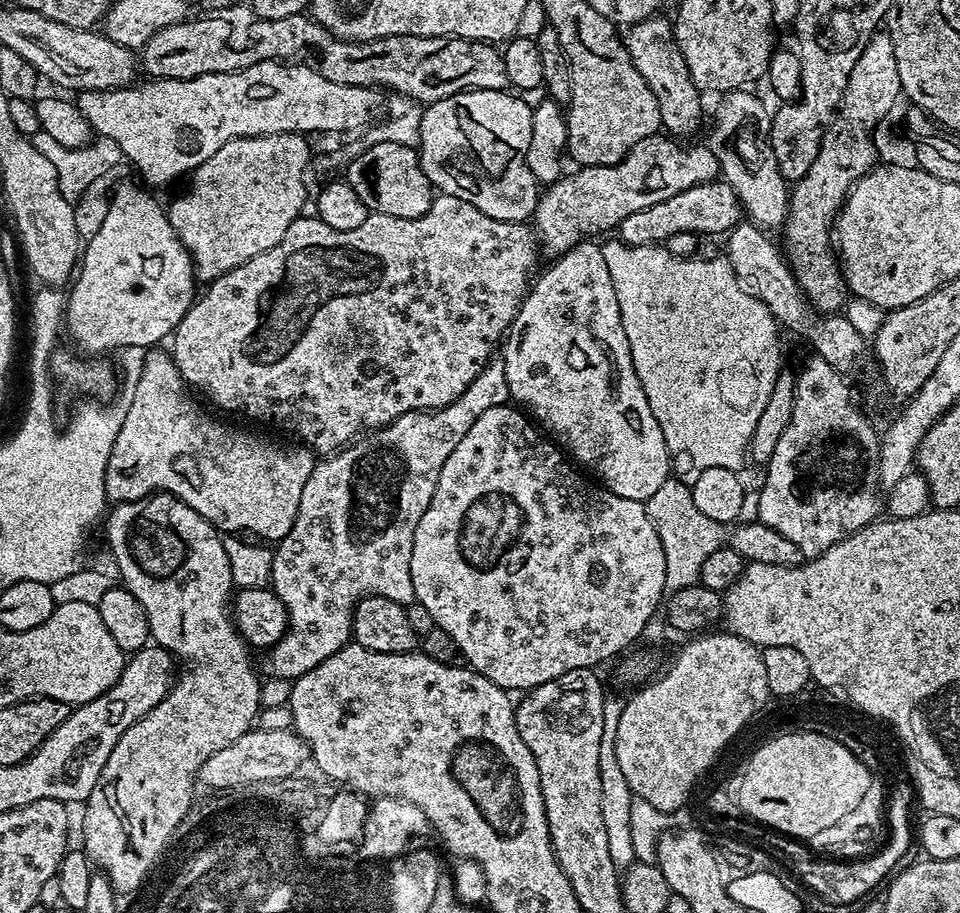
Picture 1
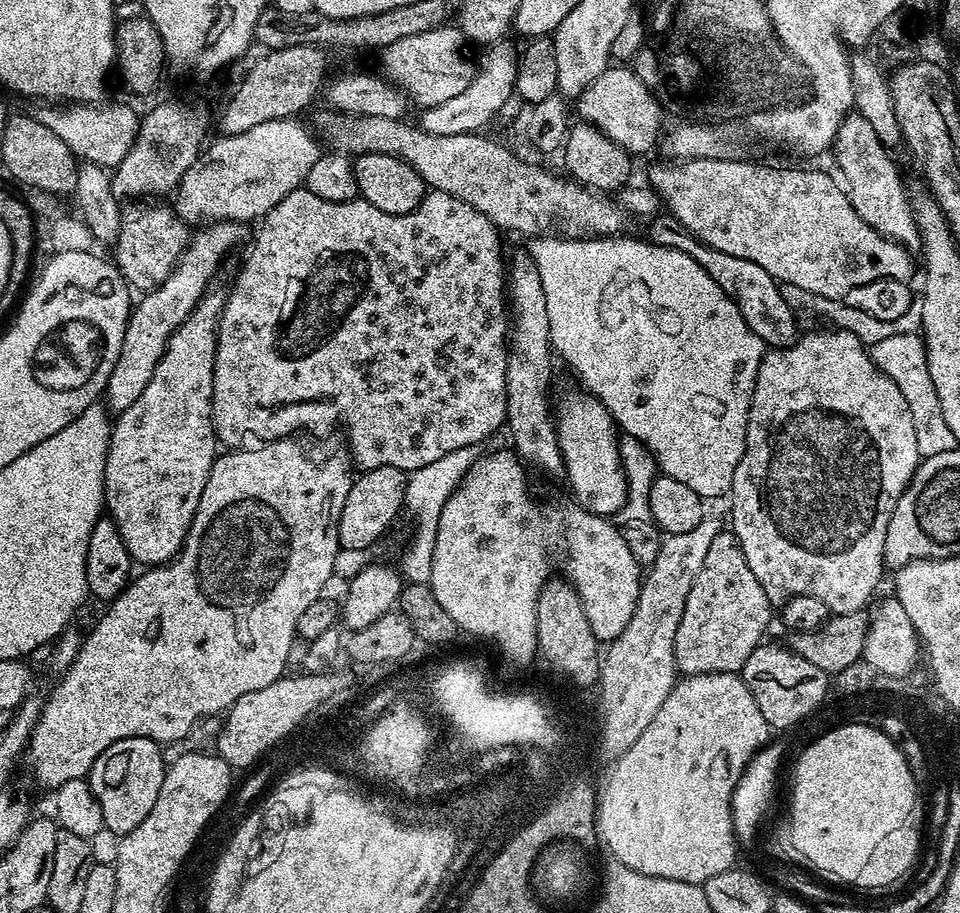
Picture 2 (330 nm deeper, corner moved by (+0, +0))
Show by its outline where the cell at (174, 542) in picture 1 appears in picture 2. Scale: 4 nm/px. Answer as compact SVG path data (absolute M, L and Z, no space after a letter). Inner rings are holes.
M216 291L205 292L186 322L174 330L154 370L154 378L146 382L146 390L142 390L136 401L115 417L112 425L104 471L104 503L133 561L137 565L144 564L140 566L166 564L179 556L198 510L202 490L206 490L206 478L210 478L210 470L218 455L218 441L212 421L212 395L216 339L226 296L223 291Z

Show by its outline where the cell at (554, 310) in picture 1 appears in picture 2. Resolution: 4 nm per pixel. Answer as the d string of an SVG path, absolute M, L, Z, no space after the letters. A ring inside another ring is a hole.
M587 390L579 391L562 393L560 401L557 404L555 401L554 404L558 446L562 450L564 459L563 475L568 476L568 484L572 487L573 494L576 495L573 496L575 503L588 512L611 518L616 511L621 510L628 496L627 478L620 457L620 436L616 421L612 419L606 406L602 406L600 399Z

